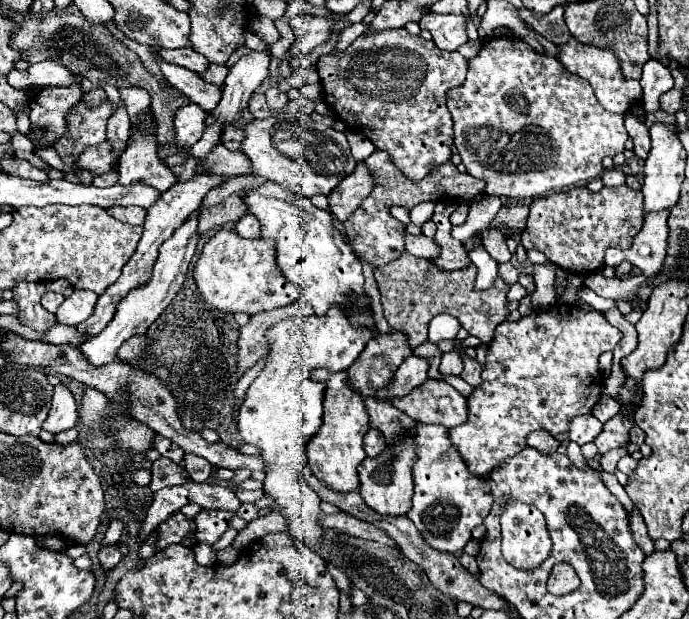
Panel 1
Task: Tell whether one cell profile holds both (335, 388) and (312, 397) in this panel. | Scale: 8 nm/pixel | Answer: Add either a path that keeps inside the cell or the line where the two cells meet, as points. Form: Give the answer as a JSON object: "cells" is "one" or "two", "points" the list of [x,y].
{"cells":"two","points":[[322,423],[323,399],[326,387],[323,382],[312,378],[312,372],[318,368],[325,368],[331,373],[346,371]]}

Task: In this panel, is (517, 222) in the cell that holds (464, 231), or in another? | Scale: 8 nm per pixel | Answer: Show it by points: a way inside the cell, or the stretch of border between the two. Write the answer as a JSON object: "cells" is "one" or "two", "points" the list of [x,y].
{"cells":"two","points":[[491,227],[494,218],[498,215],[498,210],[500,210],[500,208],[503,206]]}

